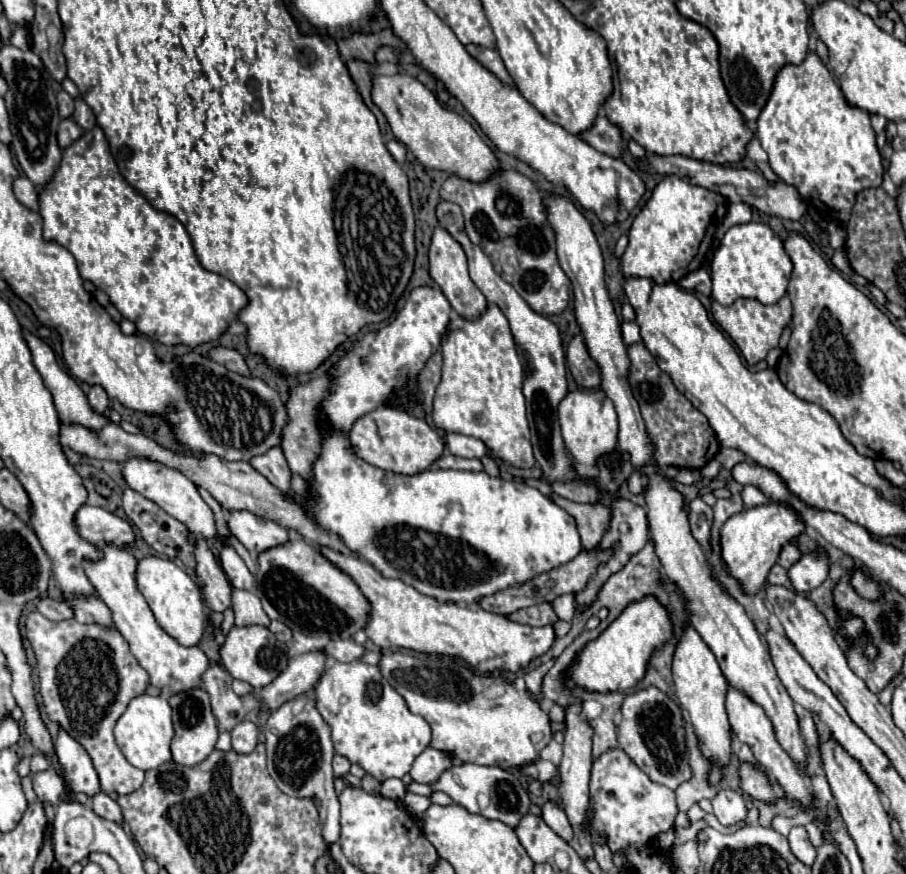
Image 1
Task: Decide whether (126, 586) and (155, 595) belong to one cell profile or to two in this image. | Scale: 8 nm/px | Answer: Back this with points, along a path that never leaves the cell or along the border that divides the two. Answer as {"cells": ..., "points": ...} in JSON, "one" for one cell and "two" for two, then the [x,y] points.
{"cells":"two","points":[[139,556],[136,571],[137,586],[145,597],[147,604],[149,604],[149,608],[153,611],[159,626],[181,644]]}

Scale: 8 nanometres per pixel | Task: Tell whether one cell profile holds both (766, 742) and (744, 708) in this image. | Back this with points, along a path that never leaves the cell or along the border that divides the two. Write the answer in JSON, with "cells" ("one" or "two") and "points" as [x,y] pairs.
{"cells":"one","points":[[752,724]]}

